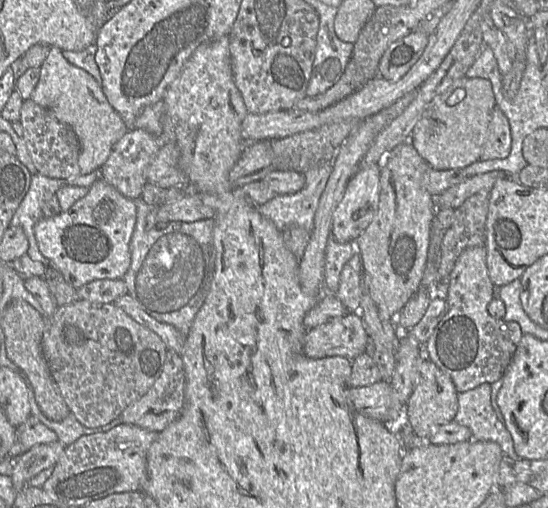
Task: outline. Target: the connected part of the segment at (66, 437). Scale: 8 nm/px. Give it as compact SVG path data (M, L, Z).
M29 386L29 402L31 406L31 415L36 417L42 424L46 425L48 428L53 430L57 436L58 441L60 441L65 447L69 446L77 439L84 435L95 434L99 432L106 432L113 427L122 423L121 418L115 418L110 423L102 427L97 428L87 428L83 426L73 414L70 414L64 420L53 421L49 419L38 406L34 393Z

